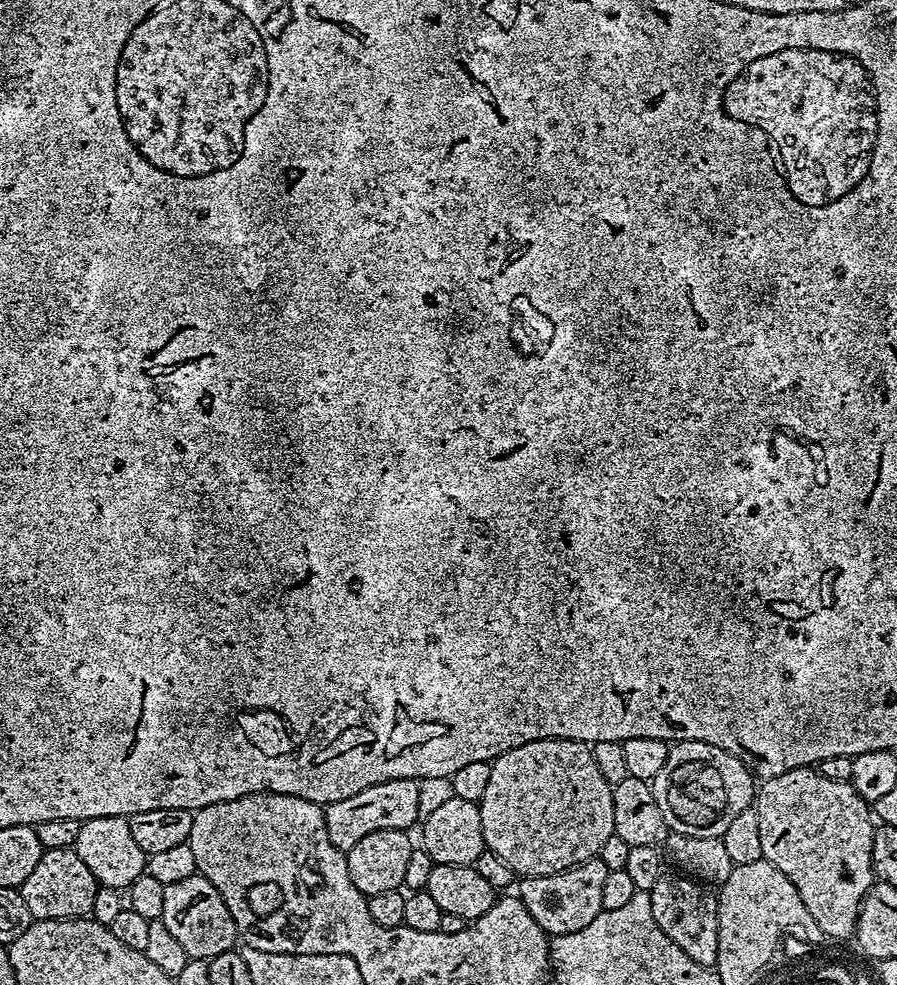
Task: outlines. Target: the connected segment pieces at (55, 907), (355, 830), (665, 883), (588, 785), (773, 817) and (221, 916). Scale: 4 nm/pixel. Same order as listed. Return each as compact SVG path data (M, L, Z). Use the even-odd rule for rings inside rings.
M75 847L50 848L45 850L42 858L38 858L38 866L34 866L30 878L19 885L18 891L35 919L71 920L91 913L97 887L94 874L90 874L90 866L78 858Z
M412 778L403 780L378 780L375 784L358 788L349 796L343 796L340 800L334 800L324 808L324 822L330 842L341 852L347 853L367 832L373 832L378 828L402 828L411 829L411 824L418 820L418 796L417 781Z
M661 874L650 885L650 906L654 910L654 922L694 962L703 968L712 968L718 954L718 918L716 917L717 897L707 892L703 883L684 874L667 876Z
M549 738L547 740L525 740L516 748L505 748L499 756L491 761L492 769L490 778L486 778L486 790L479 800L480 813L482 814L482 834L484 835L484 846L487 851L498 854L506 862L506 866L512 868L513 873L521 877L545 876L551 872L565 872L575 864L584 864L593 859L599 853L602 842L614 835L614 802L612 801L612 785L606 778L602 778L602 770L592 757L592 749L587 744L581 744L578 740L562 740Z
M815 767L791 768L786 774L763 781L754 797L754 807L758 814L758 835L762 837L762 857L775 868L782 870L786 878L798 890L802 906L810 910L810 918L818 922L825 937L833 936L844 940L856 931L856 919L860 913L860 903L872 888L872 833L873 813L869 801L857 794L847 780L831 780Z
M199 874L164 886L160 919L166 930L178 938L182 950L186 950L188 957L194 960L207 961L222 952L231 952L238 940L236 923L226 902L222 902L222 894L218 894L207 878Z

